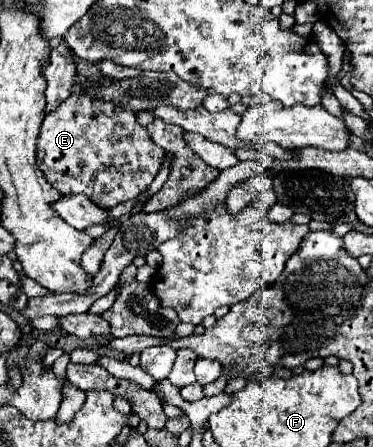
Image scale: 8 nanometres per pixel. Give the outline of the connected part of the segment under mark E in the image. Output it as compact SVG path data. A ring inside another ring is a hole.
M77 87L73 89L67 101L63 101L53 113L49 113L43 119L43 127L37 139L37 161L39 167L43 167L47 181L63 195L73 195L73 193L87 195L103 209L111 209L143 193L155 179L163 163L163 157L165 151L159 145L151 143L147 129L135 121L133 111L115 107L113 103L107 101L93 101L87 95L81 95Z

